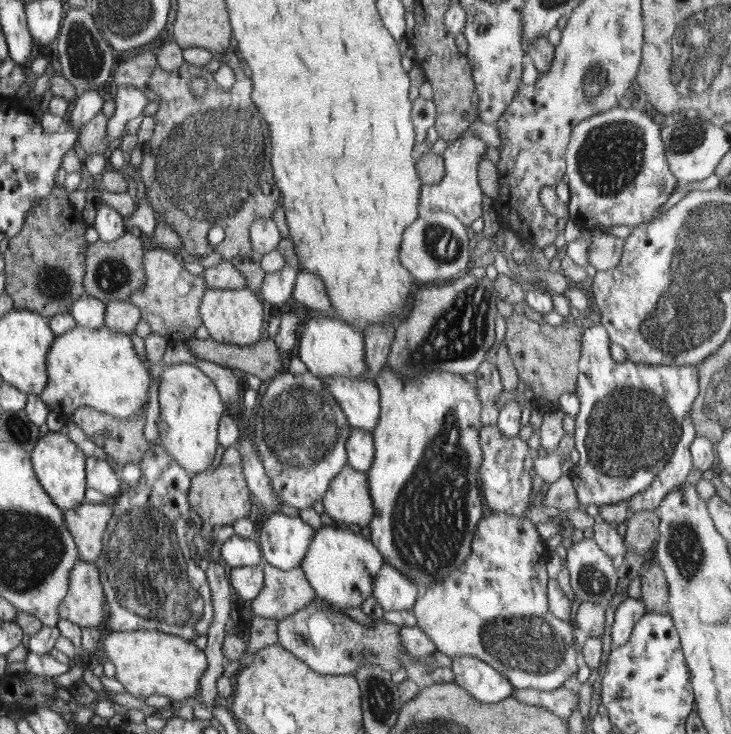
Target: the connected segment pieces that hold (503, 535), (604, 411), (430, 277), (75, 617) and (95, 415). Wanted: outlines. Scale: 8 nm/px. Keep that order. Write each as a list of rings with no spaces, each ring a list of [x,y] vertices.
[[[488,512],[478,523],[472,554],[464,560],[462,568],[454,571],[440,585],[432,585],[422,597],[417,598],[413,609],[417,628],[434,642],[441,653],[449,657],[468,655],[483,660],[505,675],[514,688],[552,692],[557,688],[571,686],[570,680],[582,672],[582,652],[578,652],[578,644],[584,638],[577,624],[554,617],[549,609],[544,556],[544,540],[530,519],[503,512]]]
[[[602,324],[594,325],[586,329],[585,336],[582,338],[581,376],[578,379],[577,390],[574,392],[580,403],[578,414],[575,416],[574,434],[575,448],[578,450],[580,458],[577,465],[574,466],[574,471],[568,477],[572,479],[573,485],[575,486],[576,496],[578,497],[581,510],[589,504],[596,504],[599,507],[607,504],[624,503],[632,499],[634,495],[638,495],[652,486],[653,480],[672,458],[673,452],[676,450],[677,443],[680,442],[684,431],[685,418],[692,411],[693,402],[696,400],[698,391],[700,390],[697,365],[645,365],[628,360],[622,363],[614,362],[610,358],[610,354],[608,354],[609,334],[606,334],[606,331]]]
[[[451,209],[422,210],[421,215],[404,233],[401,243],[401,263],[419,280],[420,284],[452,281],[468,268],[468,232]]]
[[[78,562],[71,573],[69,594],[58,608],[60,618],[80,628],[103,628],[108,619],[108,605],[97,566],[93,562]]]
[[[78,407],[73,412],[73,420],[76,422],[78,428],[84,431],[84,434],[96,444],[100,446],[104,452],[111,456],[113,460],[120,466],[125,463],[138,464],[144,459],[145,452],[149,451],[157,441],[148,446],[148,442],[142,436],[142,428],[144,428],[144,413],[136,415],[133,419],[117,419],[105,412],[100,412],[98,409],[92,407]]]

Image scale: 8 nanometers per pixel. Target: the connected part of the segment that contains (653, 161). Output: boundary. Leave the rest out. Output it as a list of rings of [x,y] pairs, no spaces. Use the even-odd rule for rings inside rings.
[[[614,108],[582,121],[573,129],[566,152],[570,221],[582,229],[634,228],[648,223],[676,190],[676,179],[664,156],[660,128],[644,112]]]

